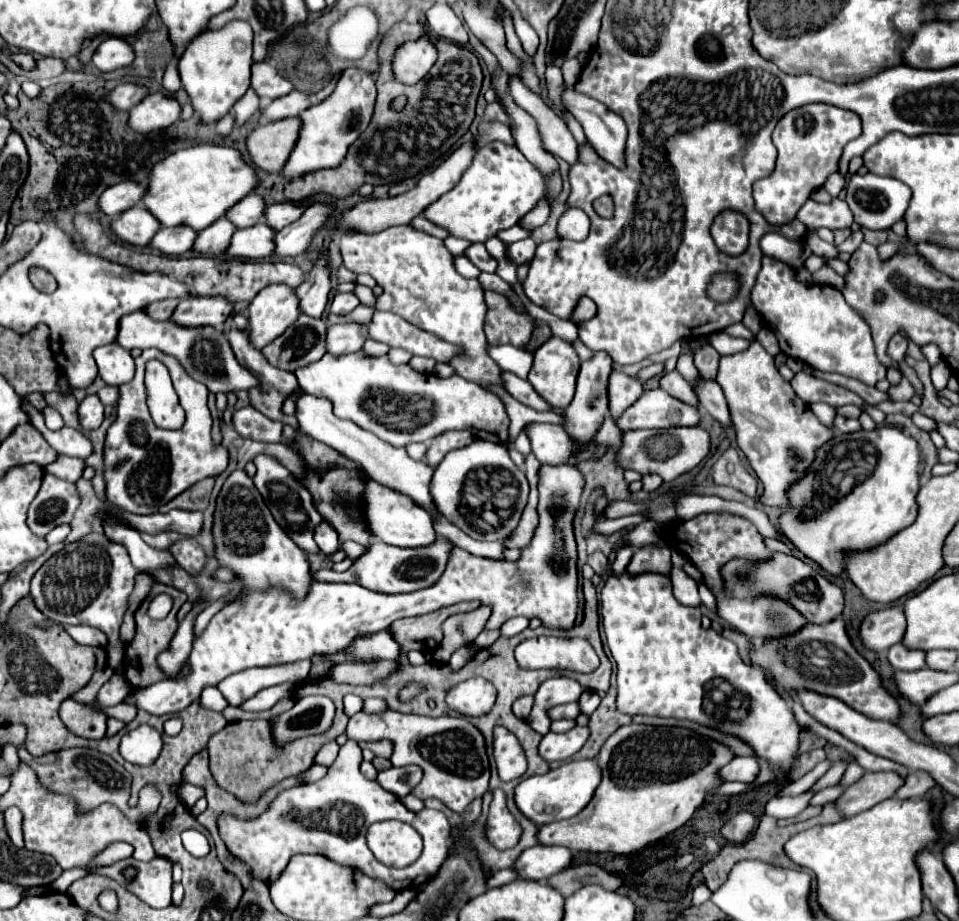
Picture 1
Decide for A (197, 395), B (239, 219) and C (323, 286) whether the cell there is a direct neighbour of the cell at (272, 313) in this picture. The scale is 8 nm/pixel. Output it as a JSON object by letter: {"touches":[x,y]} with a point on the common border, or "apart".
{"A":"apart","B":"apart","C":{"touches":[296,300]}}

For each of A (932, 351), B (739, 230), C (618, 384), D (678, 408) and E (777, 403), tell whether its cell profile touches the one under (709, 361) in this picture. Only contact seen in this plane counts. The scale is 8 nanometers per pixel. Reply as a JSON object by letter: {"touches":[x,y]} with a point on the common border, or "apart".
{"A":"apart","B":"apart","C":"apart","D":"apart","E":{"touches":[718,368]}}

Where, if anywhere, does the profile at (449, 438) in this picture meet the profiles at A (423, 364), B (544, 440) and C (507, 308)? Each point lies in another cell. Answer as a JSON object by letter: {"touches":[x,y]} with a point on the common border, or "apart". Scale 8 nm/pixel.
{"A":"apart","B":"apart","C":"apart"}

